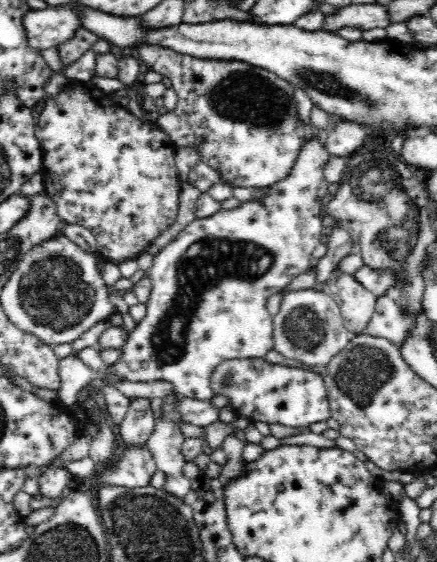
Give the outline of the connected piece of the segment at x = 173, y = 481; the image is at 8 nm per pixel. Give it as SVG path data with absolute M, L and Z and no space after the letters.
M173 388L170 393L161 399L161 412L158 416L155 416L154 431L148 438L146 449L152 454L157 470L169 476L164 487L165 490L170 495L184 499L192 491L193 483L184 477L184 471L182 471L186 463L182 455L182 447L186 438L179 425L184 422L178 410L178 403L181 398L182 396L178 395Z

